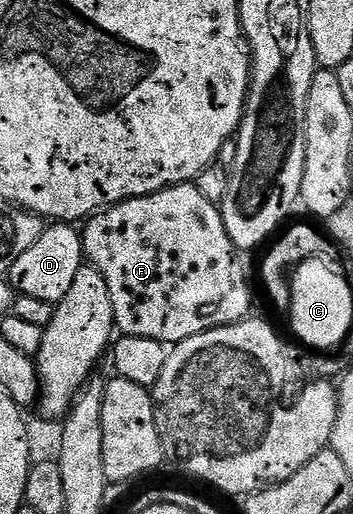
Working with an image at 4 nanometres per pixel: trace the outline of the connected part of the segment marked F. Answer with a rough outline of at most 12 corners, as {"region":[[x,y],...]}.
{"region":[[171,185],[85,220],[115,328],[175,347],[245,320],[219,205]]}

